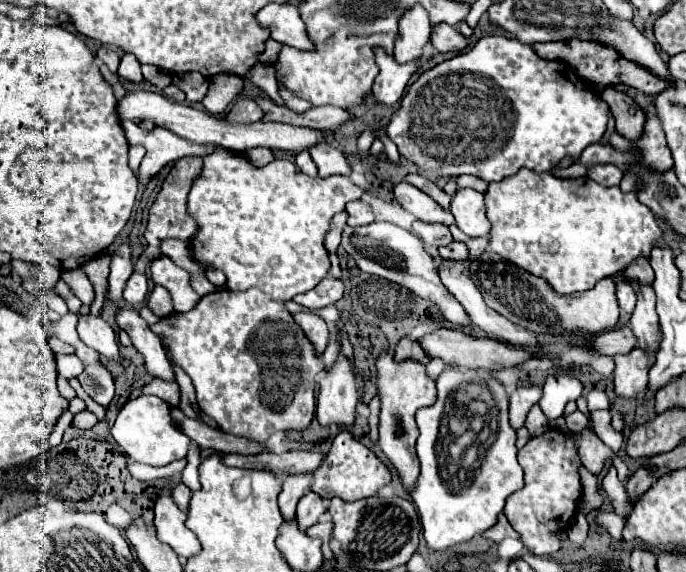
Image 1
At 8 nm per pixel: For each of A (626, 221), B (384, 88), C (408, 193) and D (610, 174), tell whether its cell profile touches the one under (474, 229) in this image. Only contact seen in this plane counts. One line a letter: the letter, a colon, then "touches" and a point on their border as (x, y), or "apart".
A: touches (486, 213)
B: apart
C: touches (452, 215)
D: apart

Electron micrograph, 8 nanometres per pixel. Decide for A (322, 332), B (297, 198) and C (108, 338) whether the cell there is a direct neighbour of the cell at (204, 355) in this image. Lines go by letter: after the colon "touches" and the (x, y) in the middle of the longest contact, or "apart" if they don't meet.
A: touches (306, 335)
B: touches (257, 288)
C: apart

